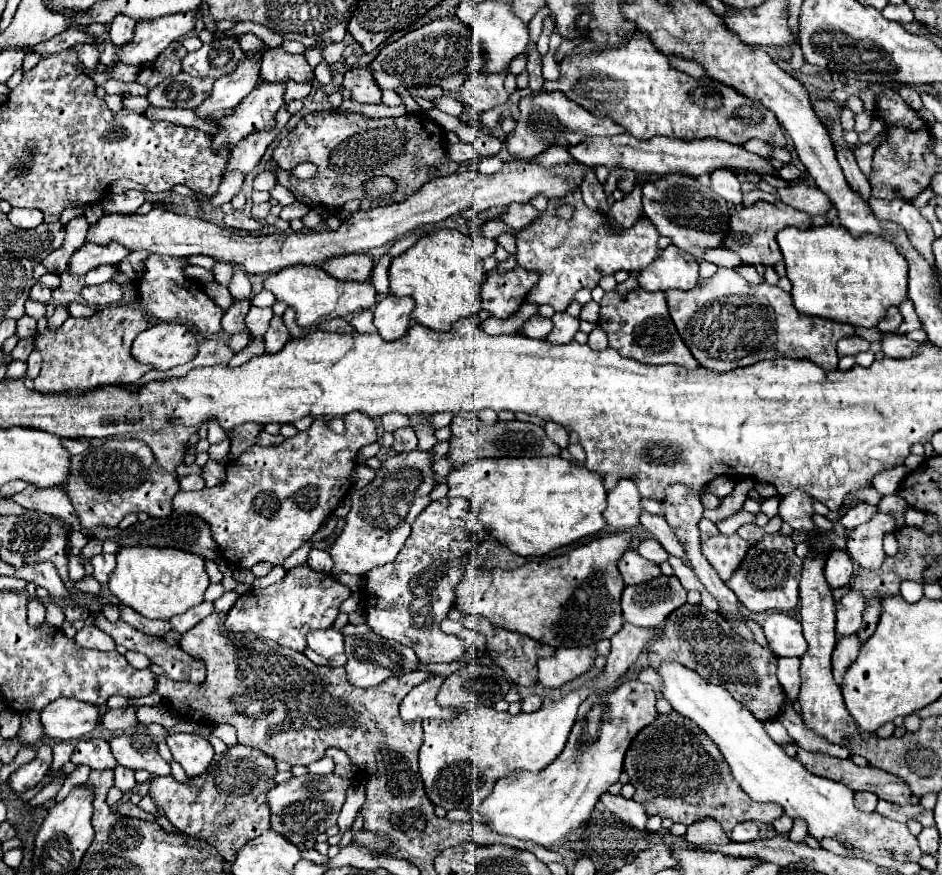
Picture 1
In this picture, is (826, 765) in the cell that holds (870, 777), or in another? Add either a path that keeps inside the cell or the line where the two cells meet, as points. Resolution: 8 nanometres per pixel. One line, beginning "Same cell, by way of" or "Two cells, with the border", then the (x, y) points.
Same cell, by way of (848, 776)

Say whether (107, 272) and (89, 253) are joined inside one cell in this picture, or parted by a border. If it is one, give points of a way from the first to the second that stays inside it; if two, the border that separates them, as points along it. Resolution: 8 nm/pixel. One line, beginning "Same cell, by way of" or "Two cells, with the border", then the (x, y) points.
Two cells, with the border (83, 279), (85, 275), (92, 268), (96, 268), (96, 266), (116, 266)

